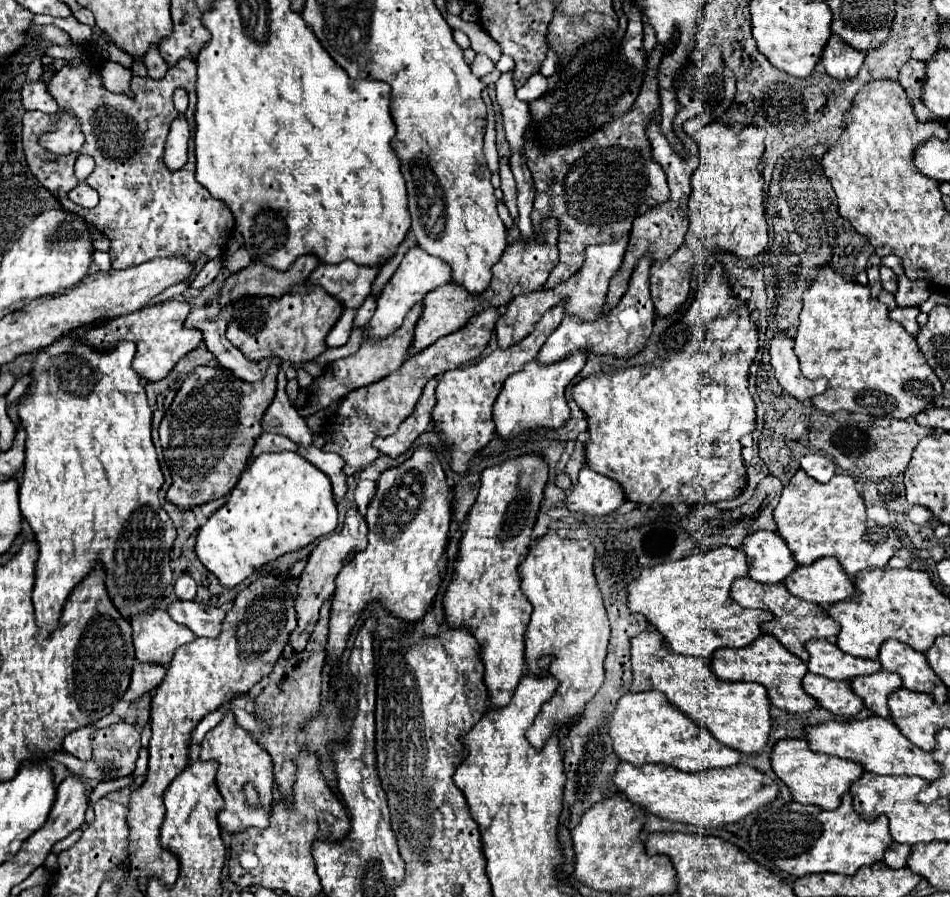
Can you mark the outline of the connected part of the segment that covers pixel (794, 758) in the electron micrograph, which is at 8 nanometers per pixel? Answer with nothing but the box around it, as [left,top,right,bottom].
[770,740,864,810]

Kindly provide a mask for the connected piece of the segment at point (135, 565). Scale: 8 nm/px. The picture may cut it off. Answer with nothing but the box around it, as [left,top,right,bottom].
[18,330,176,634]

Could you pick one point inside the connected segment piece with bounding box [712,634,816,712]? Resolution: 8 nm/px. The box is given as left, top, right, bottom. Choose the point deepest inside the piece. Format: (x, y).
(766, 661)

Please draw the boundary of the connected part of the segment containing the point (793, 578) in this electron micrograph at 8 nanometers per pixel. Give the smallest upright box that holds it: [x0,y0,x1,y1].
[784,558,854,604]

